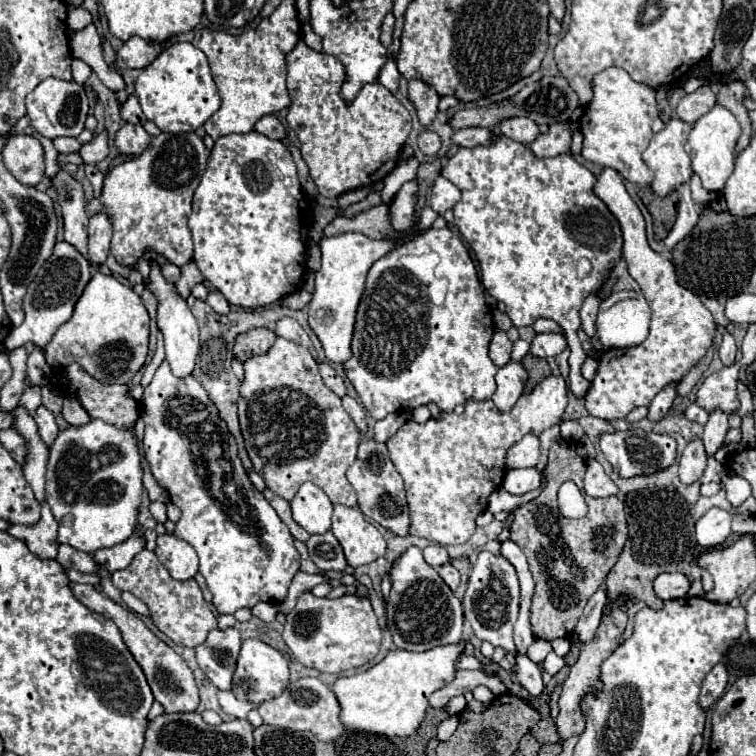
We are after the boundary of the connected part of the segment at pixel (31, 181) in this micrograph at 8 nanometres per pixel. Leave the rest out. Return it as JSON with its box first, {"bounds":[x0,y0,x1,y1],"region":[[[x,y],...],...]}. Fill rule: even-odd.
{"bounds":[4,135,44,185],"region":[[[12,135],[4,147],[4,165],[22,185],[38,185],[44,177],[44,149],[32,135]]]}

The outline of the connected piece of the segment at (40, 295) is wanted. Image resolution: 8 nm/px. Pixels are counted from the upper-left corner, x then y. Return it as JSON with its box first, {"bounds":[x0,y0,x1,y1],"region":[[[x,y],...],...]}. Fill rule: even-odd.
{"bounds":[4,241,90,351],"region":[[[58,241],[54,247],[52,257],[44,263],[42,271],[30,283],[26,297],[24,297],[24,321],[20,327],[14,327],[6,337],[4,345],[12,351],[22,347],[24,343],[34,343],[38,347],[46,347],[52,335],[58,331],[62,323],[66,323],[74,311],[74,303],[82,295],[82,289],[90,281],[90,263],[66,241]]]}

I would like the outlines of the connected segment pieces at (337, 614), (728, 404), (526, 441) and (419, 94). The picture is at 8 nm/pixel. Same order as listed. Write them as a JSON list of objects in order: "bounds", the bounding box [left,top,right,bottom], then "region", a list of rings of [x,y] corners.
[{"bounds":[282,591,382,673],"region":[[[304,591],[298,597],[296,607],[286,615],[282,637],[290,647],[296,661],[322,673],[342,673],[346,669],[362,667],[372,661],[380,649],[382,629],[378,627],[368,597],[346,593],[336,599],[314,597],[312,591]]]},{"bounds":[696,363,740,415],"region":[[[734,363],[730,367],[724,367],[718,373],[712,373],[698,389],[696,403],[704,407],[706,411],[726,411],[726,415],[732,415],[738,411],[738,369],[740,365]]]},{"bounds":[506,435,540,467],"region":[[[536,435],[522,437],[506,455],[506,467],[536,467],[540,459],[540,441]]]},{"bounds":[408,79,440,127],"region":[[[412,79],[408,83],[408,99],[416,107],[420,123],[424,127],[428,127],[434,121],[436,113],[438,113],[438,101],[440,101],[438,93],[432,87],[428,87],[424,81]]]}]

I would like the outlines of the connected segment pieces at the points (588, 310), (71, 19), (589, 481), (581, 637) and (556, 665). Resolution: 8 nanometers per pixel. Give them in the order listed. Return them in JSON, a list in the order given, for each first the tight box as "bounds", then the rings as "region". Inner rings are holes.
[{"bounds":[580,295,600,337],"region":[[[590,295],[582,309],[580,309],[580,317],[582,317],[582,329],[588,337],[594,337],[596,335],[596,315],[598,315],[598,305],[600,305],[600,299],[598,295]]]},{"bounds":[68,11,92,31],"region":[[[70,11],[68,13],[68,27],[72,31],[80,31],[80,29],[84,29],[90,23],[92,23],[90,11]]]},{"bounds":[584,461,618,497],"region":[[[590,461],[584,475],[584,491],[590,497],[610,497],[618,495],[618,487],[612,483],[612,479],[606,475],[602,465],[598,461]]]},{"bounds":[574,589,606,645],"region":[[[604,589],[596,591],[590,597],[590,601],[588,601],[588,605],[586,605],[582,617],[578,619],[576,629],[574,629],[574,639],[580,641],[580,645],[586,645],[594,637],[594,631],[598,629],[598,623],[602,619],[604,603],[606,603],[606,591]]]},{"bounds":[542,651,564,675],"region":[[[552,651],[552,653],[548,653],[548,655],[546,655],[546,659],[544,659],[544,663],[542,663],[542,669],[544,669],[544,671],[548,671],[550,675],[558,673],[562,667],[564,667],[564,659],[562,659],[562,657],[558,657],[554,651]]]}]

